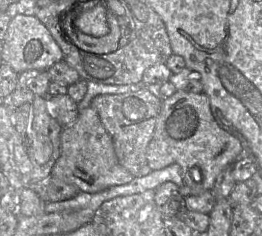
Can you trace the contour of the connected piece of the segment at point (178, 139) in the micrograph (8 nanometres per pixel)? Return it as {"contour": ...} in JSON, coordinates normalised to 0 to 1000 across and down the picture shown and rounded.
{"contour":[[[672,381],[653,407],[618,424],[557,665],[576,720],[618,716],[672,691],[691,708],[702,784],[729,792],[763,775],[782,805],[802,805],[832,737],[863,708],[885,703],[920,640],[916,597],[821,513],[798,415],[779,390]]]}

